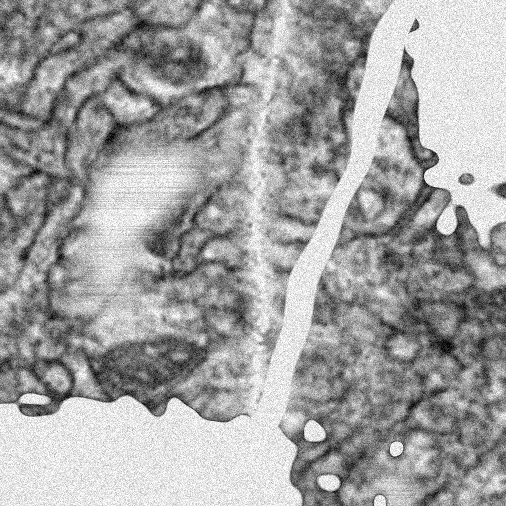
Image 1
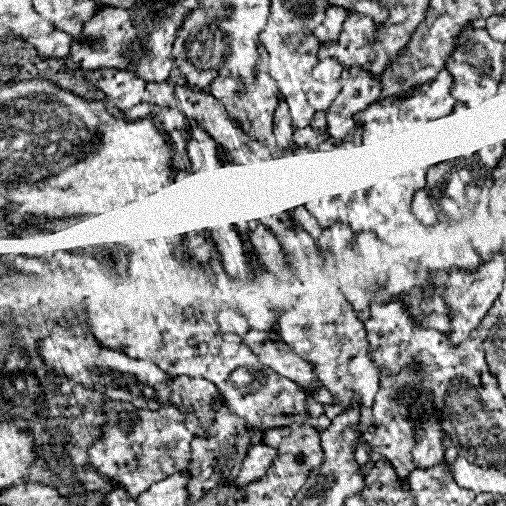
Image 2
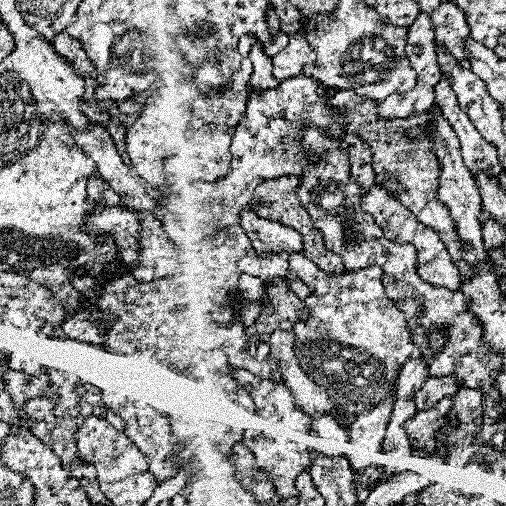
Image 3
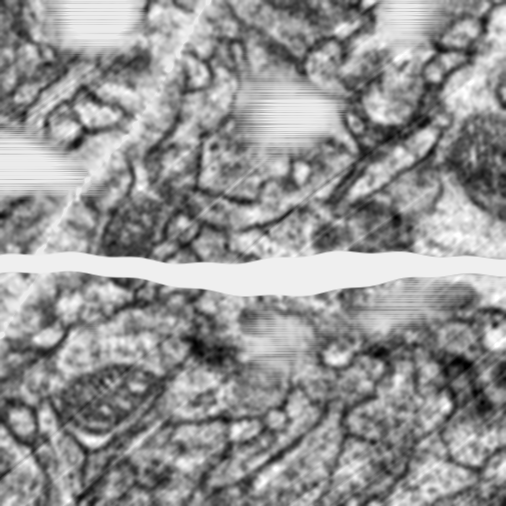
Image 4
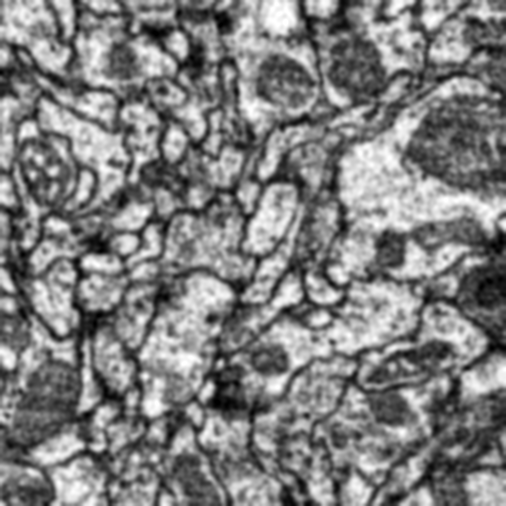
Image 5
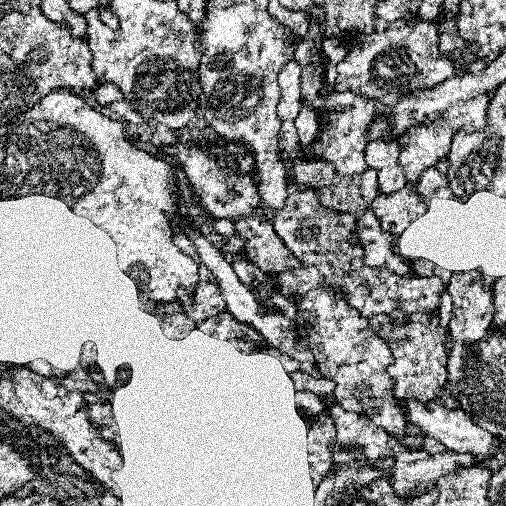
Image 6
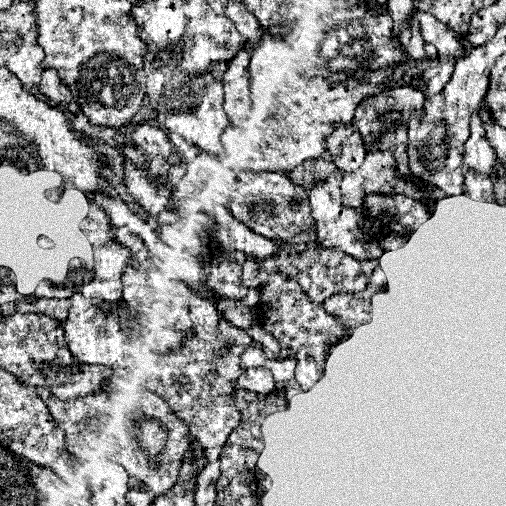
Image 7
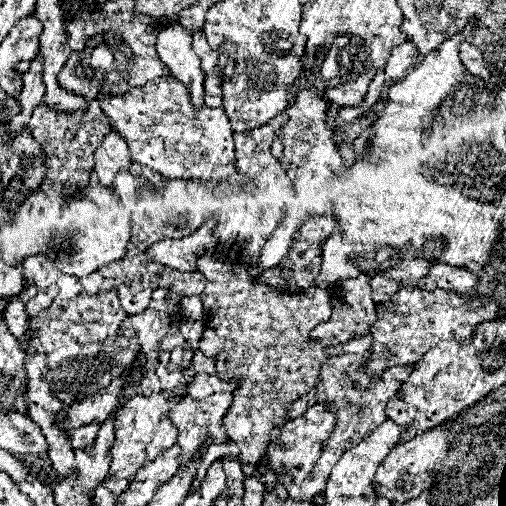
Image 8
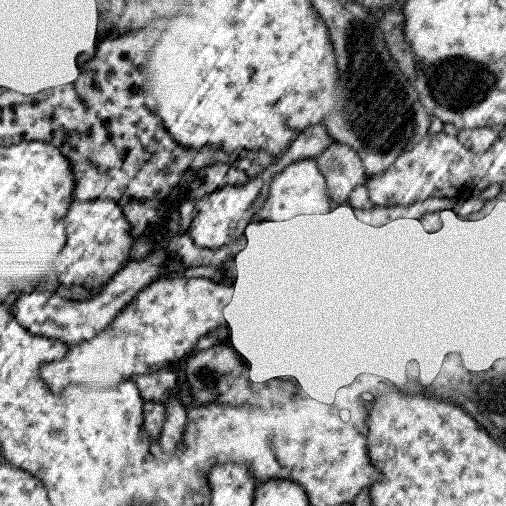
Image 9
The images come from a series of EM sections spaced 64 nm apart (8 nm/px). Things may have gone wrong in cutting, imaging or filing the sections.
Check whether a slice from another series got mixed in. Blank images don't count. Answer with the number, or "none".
9

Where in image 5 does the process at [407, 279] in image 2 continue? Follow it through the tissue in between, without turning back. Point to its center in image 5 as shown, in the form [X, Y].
[100, 262]

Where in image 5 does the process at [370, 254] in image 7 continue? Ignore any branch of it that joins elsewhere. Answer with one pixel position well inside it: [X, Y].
[151, 249]

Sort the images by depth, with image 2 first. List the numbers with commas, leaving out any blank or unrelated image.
2, 5, 6, 7, 8, 3, 1, 4

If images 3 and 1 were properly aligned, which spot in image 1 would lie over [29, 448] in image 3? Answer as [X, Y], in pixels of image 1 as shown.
[480, 471]

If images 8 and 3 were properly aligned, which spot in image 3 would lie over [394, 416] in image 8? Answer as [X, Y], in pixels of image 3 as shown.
[26, 433]

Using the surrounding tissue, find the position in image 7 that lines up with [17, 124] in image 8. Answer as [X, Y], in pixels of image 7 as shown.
[439, 110]

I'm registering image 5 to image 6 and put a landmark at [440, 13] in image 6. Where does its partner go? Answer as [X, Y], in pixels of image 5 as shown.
[74, 12]

